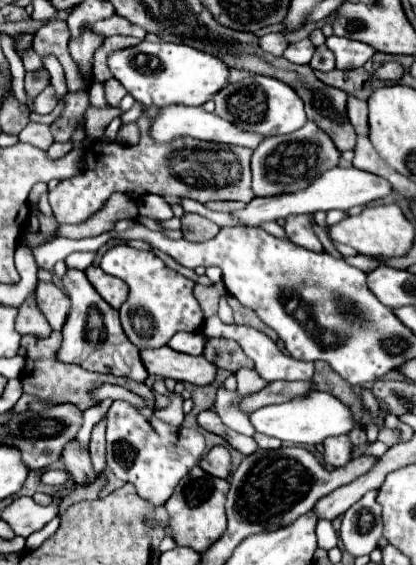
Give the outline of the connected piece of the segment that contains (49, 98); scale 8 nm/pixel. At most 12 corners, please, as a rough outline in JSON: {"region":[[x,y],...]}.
{"region":[[51,85],[33,101],[33,111],[47,115],[55,109],[55,91]]}

